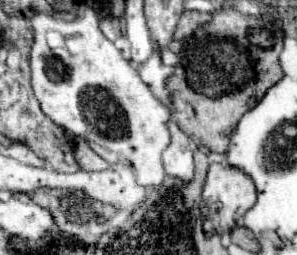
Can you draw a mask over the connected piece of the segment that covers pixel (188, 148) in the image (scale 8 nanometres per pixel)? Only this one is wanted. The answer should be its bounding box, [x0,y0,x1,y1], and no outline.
[162,122,196,184]

